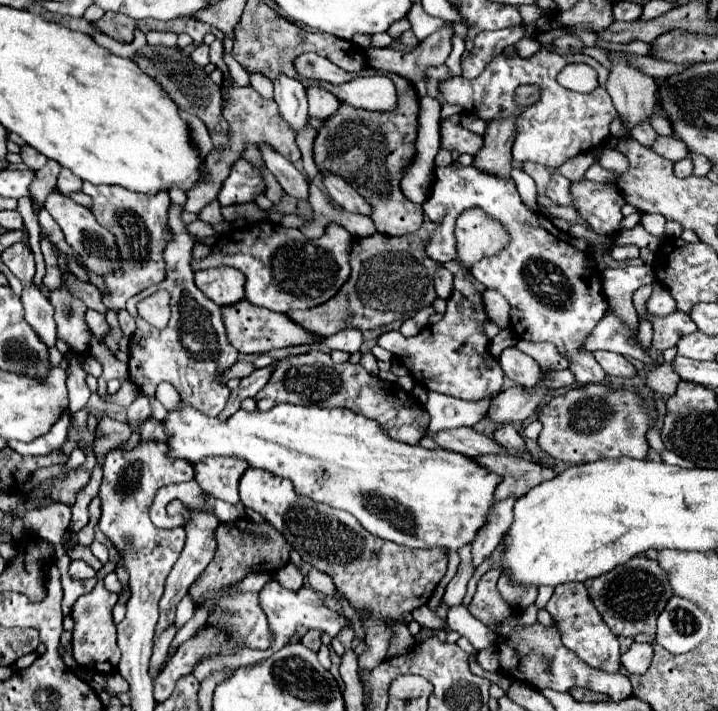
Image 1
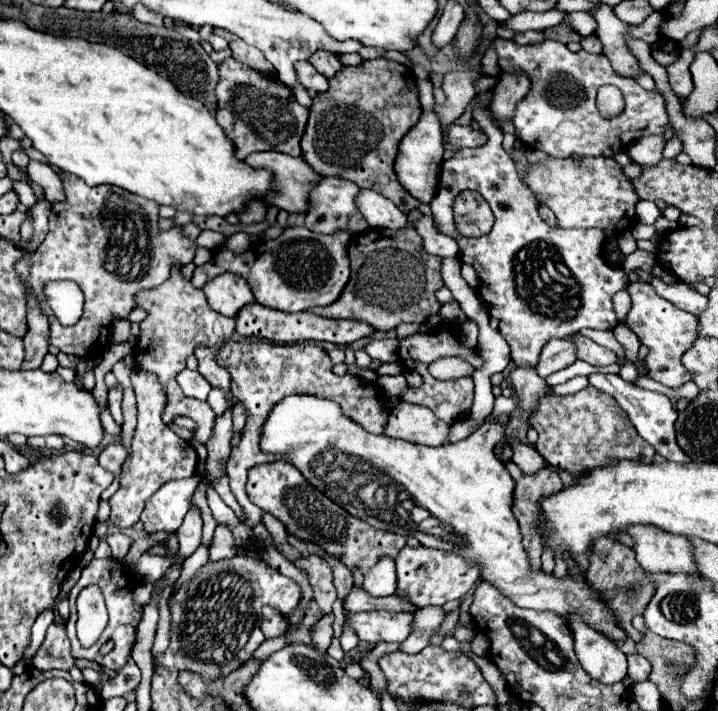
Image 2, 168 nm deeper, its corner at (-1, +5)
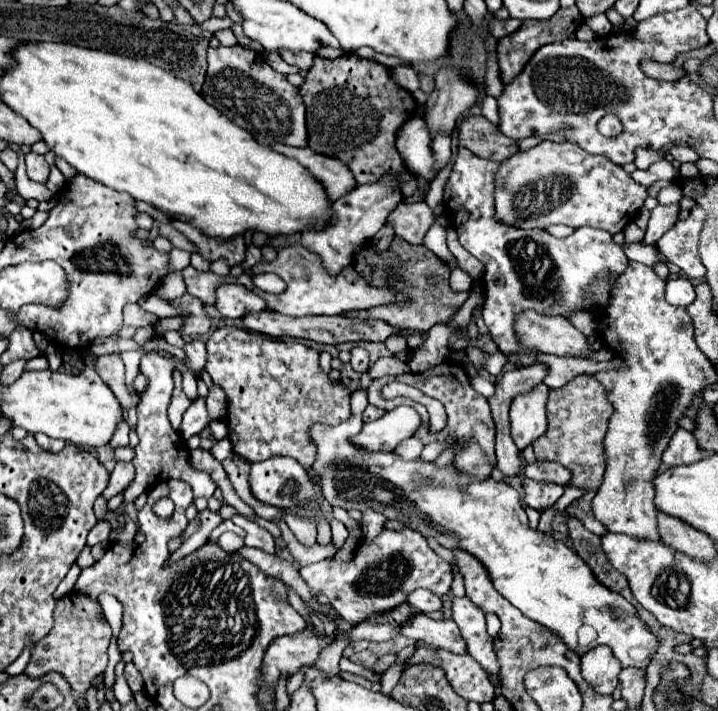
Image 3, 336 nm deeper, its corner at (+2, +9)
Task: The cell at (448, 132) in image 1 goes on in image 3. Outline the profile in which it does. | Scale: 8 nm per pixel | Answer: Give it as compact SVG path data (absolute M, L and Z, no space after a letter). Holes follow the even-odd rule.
M473 116L461 122L459 126L459 146L471 150L481 158L505 160L517 152L513 138L507 138L483 116Z

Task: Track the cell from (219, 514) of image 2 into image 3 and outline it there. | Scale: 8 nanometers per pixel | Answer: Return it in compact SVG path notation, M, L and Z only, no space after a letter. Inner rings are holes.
M147 354L139 362L139 372L147 378L147 388L139 394L139 404L137 404L139 444L133 448L135 456L131 460L137 474L135 474L135 480L123 490L123 504L125 506L133 504L139 494L153 488L159 480L169 480L169 478L185 480L192 488L194 498L204 497L209 500L214 494L215 484L213 484L211 476L207 472L197 470L191 464L185 438L181 438L181 434L177 430L173 430L167 420L167 406L169 406L171 392L173 392L173 380L171 380L173 370L175 370L175 366L169 360L161 358L159 354Z

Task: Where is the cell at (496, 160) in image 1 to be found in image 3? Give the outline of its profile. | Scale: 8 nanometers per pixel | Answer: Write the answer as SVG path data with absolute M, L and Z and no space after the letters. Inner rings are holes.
M571 6L567 10L559 10L555 16L551 16L549 20L525 20L523 26L513 32L511 36L505 36L497 42L497 60L499 60L499 70L501 70L501 80L503 84L509 84L517 74L521 74L521 68L525 68L525 64L529 62L529 58L543 46L543 44L551 44L551 42L563 42L567 40L571 34L575 34L575 30L583 24L581 12L577 12L577 6Z

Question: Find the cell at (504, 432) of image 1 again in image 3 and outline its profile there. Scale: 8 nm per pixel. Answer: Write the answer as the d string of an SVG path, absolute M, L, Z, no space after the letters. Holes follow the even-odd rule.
M535 460L531 464L523 466L523 474L527 478L539 480L539 482L555 482L561 486L567 486L571 472L567 468L563 468L561 464L555 462L543 462L543 460Z

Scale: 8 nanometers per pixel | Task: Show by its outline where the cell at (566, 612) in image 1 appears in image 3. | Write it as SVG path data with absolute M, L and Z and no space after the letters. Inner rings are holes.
M595 646L593 650L581 654L583 678L599 694L613 694L619 684L621 662L613 656L609 646Z

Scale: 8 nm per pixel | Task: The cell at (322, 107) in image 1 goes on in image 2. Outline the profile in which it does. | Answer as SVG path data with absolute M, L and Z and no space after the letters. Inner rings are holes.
M296 62L296 78L310 92L310 96L328 90L328 80L320 72L316 72L310 62Z

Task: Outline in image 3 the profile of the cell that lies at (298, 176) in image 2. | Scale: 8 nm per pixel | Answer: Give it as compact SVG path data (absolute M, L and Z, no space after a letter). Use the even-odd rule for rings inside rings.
M273 144L271 148L287 158L297 160L301 166L305 166L309 174L325 188L325 194L331 202L337 200L355 184L353 174L349 172L349 168L345 168L345 164L327 156L321 156L313 152L311 148L291 148L285 144Z

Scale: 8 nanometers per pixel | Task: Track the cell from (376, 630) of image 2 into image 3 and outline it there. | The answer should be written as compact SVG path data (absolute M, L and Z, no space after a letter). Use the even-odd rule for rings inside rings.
M423 612L409 616L405 622L401 622L397 634L411 638L417 644L445 648L445 650L457 652L457 654L467 652L465 642L461 640L459 628L453 620L431 620Z

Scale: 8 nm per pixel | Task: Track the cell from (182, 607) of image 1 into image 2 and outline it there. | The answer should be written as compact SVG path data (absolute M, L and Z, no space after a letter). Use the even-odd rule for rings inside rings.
M217 525L214 531L213 543L209 548L209 561L216 562L218 560L236 556L237 548L234 544L235 539L231 530L226 525Z

